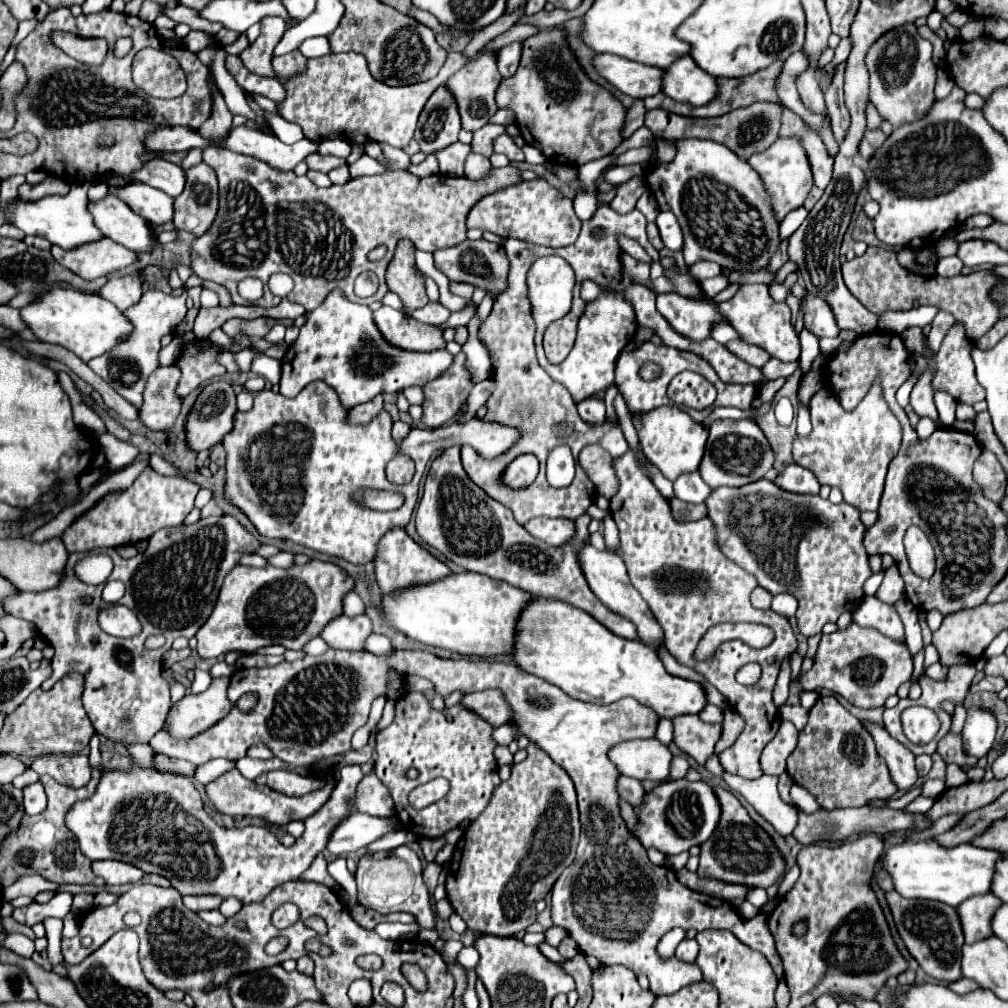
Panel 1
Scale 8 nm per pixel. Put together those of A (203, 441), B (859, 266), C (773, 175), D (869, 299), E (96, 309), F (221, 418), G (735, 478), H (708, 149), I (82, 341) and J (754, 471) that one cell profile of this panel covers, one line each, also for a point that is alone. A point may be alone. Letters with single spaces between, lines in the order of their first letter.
A F
B D
C
E I
G J
H

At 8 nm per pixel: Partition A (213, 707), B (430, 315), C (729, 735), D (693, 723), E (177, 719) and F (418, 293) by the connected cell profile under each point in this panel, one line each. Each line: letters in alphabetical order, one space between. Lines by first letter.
A E
B
C
D
F

